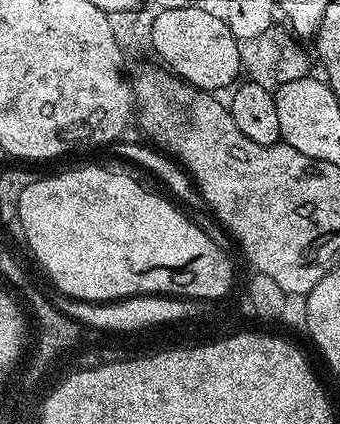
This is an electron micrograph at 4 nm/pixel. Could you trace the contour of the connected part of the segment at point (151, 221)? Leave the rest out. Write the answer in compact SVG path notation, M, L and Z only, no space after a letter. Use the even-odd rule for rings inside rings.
M82 166L79 170L66 170L63 174L54 174L51 178L35 177L24 192L20 192L20 204L18 205L17 225L22 225L22 234L30 245L29 253L32 258L42 258L46 266L50 266L50 274L66 286L66 290L74 290L74 294L82 294L86 298L114 297L114 294L130 294L130 290L186 290L186 299L209 300L213 294L222 294L222 290L228 290L228 284L236 282L236 276L228 269L228 262L232 259L221 245L218 245L189 218L169 197L161 193L153 194L145 190L130 174L117 174L114 170L105 170L102 166Z

